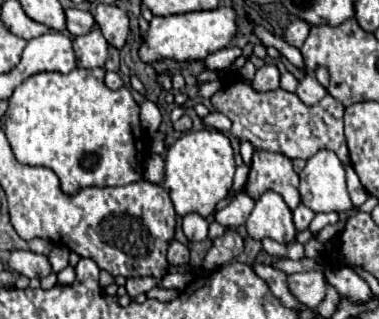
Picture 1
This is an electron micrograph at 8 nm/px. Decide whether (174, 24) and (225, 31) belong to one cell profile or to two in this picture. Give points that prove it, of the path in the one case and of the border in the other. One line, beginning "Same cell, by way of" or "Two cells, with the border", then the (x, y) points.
Same cell, by way of (201, 37), (217, 29)

